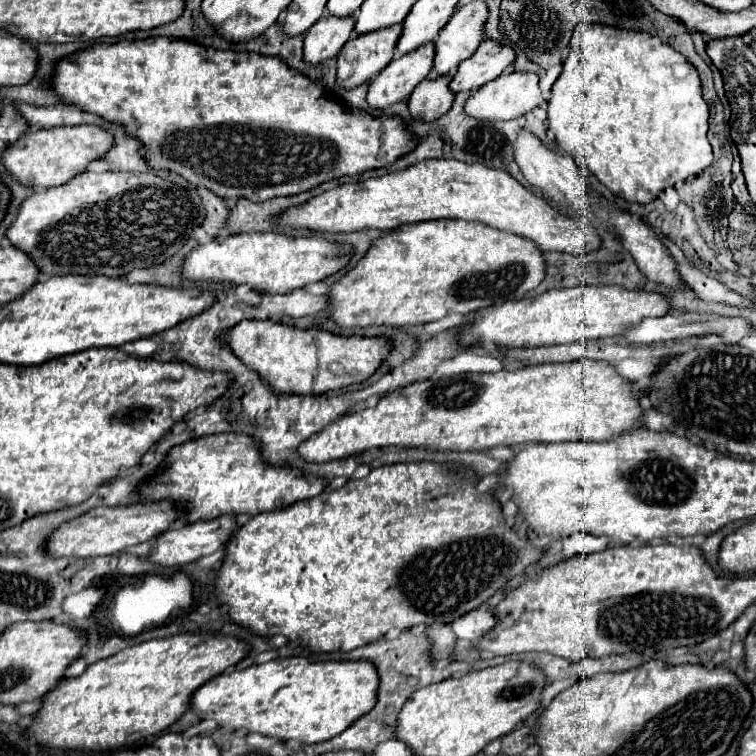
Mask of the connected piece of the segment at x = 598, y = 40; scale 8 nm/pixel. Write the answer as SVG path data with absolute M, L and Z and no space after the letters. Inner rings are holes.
M581 22L581 24L575 26L569 48L571 50L569 50L569 56L565 58L565 62L563 62L563 72L551 88L547 114L549 114L549 128L555 132L559 148L563 152L571 154L578 168L580 163L583 163L582 167L587 165L588 169L599 178L599 182L605 184L615 196L621 196L629 202L651 202L667 186L675 186L679 180L687 180L691 174L703 172L713 162L713 148L707 140L709 106L707 106L707 102L703 100L703 94L701 94L699 74L697 74L695 66L683 54L679 54L675 48L667 46L667 42L663 42L661 38L655 38L653 34L643 34L643 32L635 32L635 30L623 30L623 28L593 24L593 22Z

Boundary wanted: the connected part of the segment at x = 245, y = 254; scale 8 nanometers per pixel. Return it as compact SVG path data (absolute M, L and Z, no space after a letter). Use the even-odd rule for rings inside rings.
M279 232L233 234L213 238L195 248L183 262L183 276L191 280L225 280L247 284L267 294L285 294L343 270L353 252L355 248L351 244L337 244L319 236L295 238Z

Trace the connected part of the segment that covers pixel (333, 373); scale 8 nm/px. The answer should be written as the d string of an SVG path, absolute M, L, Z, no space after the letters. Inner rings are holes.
M243 320L229 330L227 340L235 356L249 368L257 370L259 376L273 386L279 394L323 394L329 390L339 390L349 384L367 380L389 356L389 342L383 336L335 336L325 330L299 330L287 324L277 324L271 320Z

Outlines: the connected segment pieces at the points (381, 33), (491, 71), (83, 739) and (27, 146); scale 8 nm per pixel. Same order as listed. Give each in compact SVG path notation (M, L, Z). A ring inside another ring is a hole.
M403 24L387 26L387 30L377 30L377 34L363 34L363 38L353 36L337 56L337 86L355 88L363 82L373 80L393 60L401 28Z
M483 40L473 56L459 64L457 74L453 76L449 88L453 92L475 92L483 84L501 76L505 68L515 62L515 50L503 46L497 40Z
M175 634L167 638L147 640L143 644L125 648L111 658L91 664L79 678L63 678L55 690L45 694L43 706L37 712L33 724L27 728L37 742L51 748L79 748L79 750L115 750L137 742L139 738L153 736L169 728L191 708L191 696L199 686L211 678L223 674L229 666L235 666L249 654L251 646L235 636L215 634Z
M61 126L47 130L29 130L3 152L5 168L23 184L45 190L67 182L87 170L93 160L99 160L115 144L113 134L101 126Z

